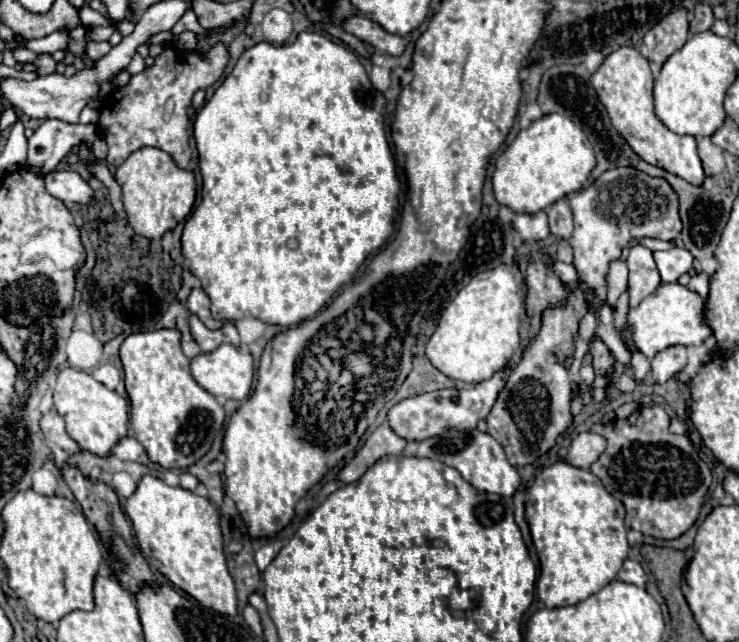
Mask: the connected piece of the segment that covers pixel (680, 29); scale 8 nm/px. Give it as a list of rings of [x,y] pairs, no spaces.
[[[685,10],[671,12],[655,28],[651,28],[643,42],[649,50],[649,62],[663,64],[675,50],[679,50],[689,38],[689,14]]]

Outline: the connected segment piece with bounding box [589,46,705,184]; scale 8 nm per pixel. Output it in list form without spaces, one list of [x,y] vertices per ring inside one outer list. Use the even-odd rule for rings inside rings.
[[[621,46],[611,52],[597,72],[589,78],[591,86],[597,92],[597,98],[605,106],[613,128],[627,140],[635,154],[639,154],[645,162],[665,168],[681,176],[691,184],[701,184],[705,178],[701,160],[697,156],[697,142],[693,136],[679,136],[671,132],[653,112],[653,76],[647,58],[643,58],[635,48]]]

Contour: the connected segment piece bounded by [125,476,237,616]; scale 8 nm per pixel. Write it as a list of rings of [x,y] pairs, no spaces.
[[[143,476],[137,490],[127,498],[125,512],[133,522],[135,538],[147,558],[161,562],[159,572],[177,588],[199,600],[205,608],[221,614],[237,614],[235,582],[227,572],[223,536],[215,506],[185,488],[167,486],[163,480]]]

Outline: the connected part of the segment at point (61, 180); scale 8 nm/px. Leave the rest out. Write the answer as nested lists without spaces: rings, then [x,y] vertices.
[[[53,170],[43,176],[45,188],[51,196],[63,200],[63,202],[77,202],[77,204],[89,204],[91,202],[91,188],[89,184],[71,170]]]

